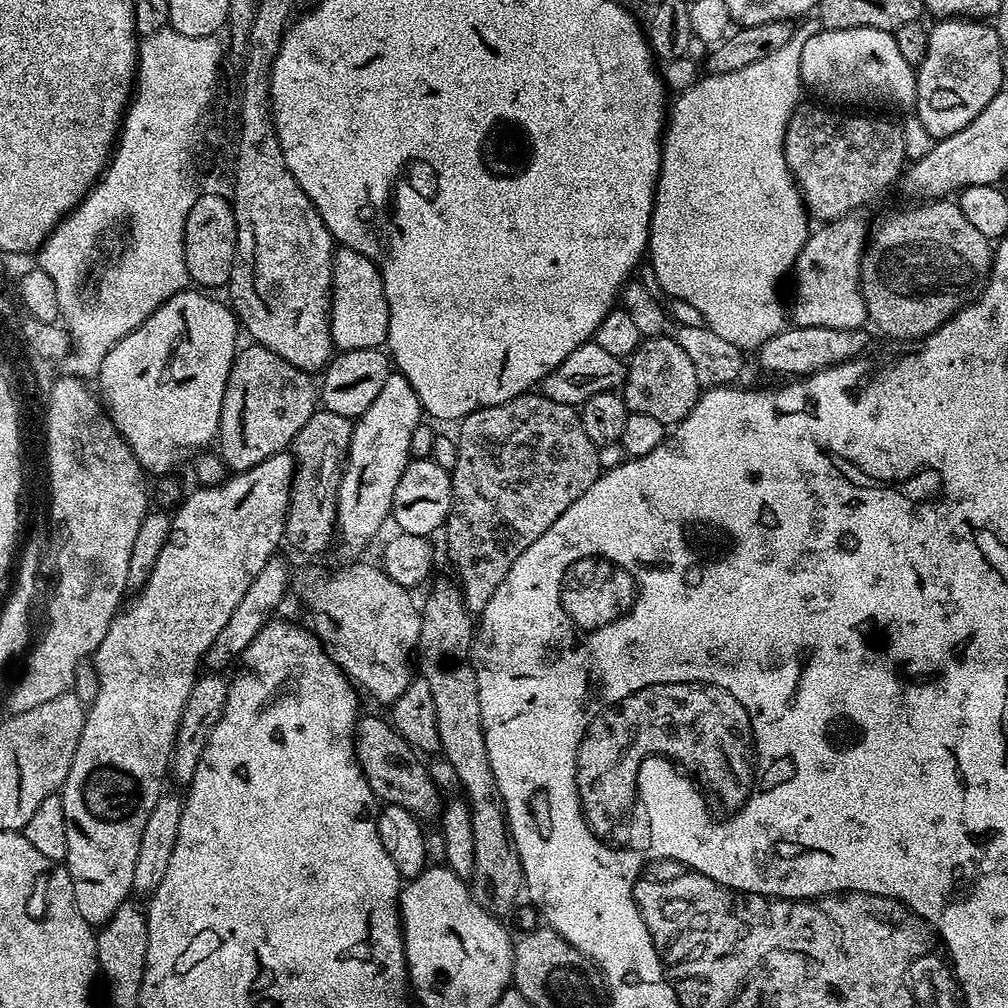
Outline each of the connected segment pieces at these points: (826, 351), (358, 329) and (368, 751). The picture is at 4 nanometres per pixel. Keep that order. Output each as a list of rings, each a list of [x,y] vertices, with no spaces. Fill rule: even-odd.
[[[826,326],[785,327],[783,332],[774,334],[768,341],[762,342],[755,353],[756,360],[768,372],[781,372],[784,378],[803,378],[832,368],[836,364],[845,364],[847,360],[855,360],[868,344],[867,331],[830,330]]]
[[[340,246],[332,257],[332,306],[328,317],[333,345],[340,352],[380,348],[388,338],[388,303],[376,261]]]
[[[361,715],[356,721],[356,757],[370,790],[376,793],[377,801],[397,804],[413,812],[417,818],[435,817],[442,808],[442,793],[430,778],[428,765],[411,748],[387,719],[380,716]]]

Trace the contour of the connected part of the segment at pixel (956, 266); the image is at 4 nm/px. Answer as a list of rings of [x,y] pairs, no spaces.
[[[941,198],[917,204],[920,204],[917,208],[908,208],[905,212],[894,213],[877,232],[875,229],[874,235],[867,241],[864,257],[860,263],[860,293],[866,302],[868,324],[871,327],[876,327],[882,335],[889,336],[892,340],[916,340],[915,342],[920,342],[930,333],[937,332],[953,314],[958,310],[962,310],[979,296],[988,282],[988,276],[992,272],[993,245],[982,234],[978,234],[977,228],[967,220],[966,214],[962,214],[959,203],[948,198]]]

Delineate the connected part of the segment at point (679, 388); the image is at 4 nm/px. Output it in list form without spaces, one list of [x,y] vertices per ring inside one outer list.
[[[668,334],[641,339],[626,364],[622,395],[629,412],[658,418],[666,426],[681,424],[694,410],[702,391],[689,355]]]

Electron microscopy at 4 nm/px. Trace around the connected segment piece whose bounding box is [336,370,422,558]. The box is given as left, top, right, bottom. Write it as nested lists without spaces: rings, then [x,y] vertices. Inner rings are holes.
[[[399,370],[393,371],[386,378],[378,398],[370,402],[370,406],[352,426],[352,437],[348,447],[348,459],[340,473],[340,485],[336,491],[336,531],[338,544],[344,547],[348,558],[359,557],[360,551],[380,532],[380,527],[389,523],[392,515],[392,499],[398,487],[398,478],[406,470],[410,459],[410,434],[422,423],[422,409],[418,402],[418,394],[414,394],[414,386],[410,386]]]

